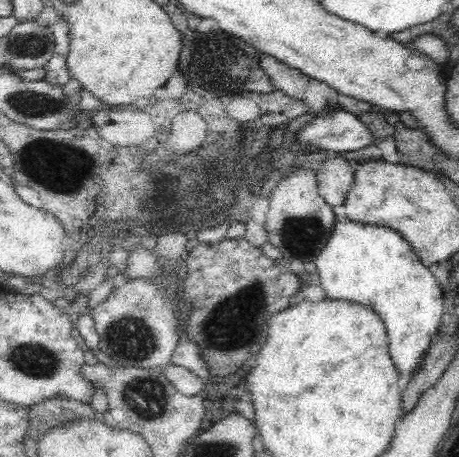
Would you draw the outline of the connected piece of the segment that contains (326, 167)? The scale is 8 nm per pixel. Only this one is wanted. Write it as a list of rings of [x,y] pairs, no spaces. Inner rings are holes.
[[[330,155],[316,172],[316,186],[319,196],[330,206],[342,205],[352,189],[354,169],[338,155]]]

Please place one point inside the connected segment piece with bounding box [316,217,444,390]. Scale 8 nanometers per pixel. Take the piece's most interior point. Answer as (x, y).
(361, 263)

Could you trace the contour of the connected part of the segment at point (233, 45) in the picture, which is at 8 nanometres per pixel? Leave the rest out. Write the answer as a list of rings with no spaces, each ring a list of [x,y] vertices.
[[[218,27],[214,32],[194,32],[192,40],[183,36],[182,51],[179,55],[177,71],[186,78],[188,88],[202,96],[228,96],[244,90],[271,92],[271,81],[259,64],[259,52],[236,35],[228,34]]]

